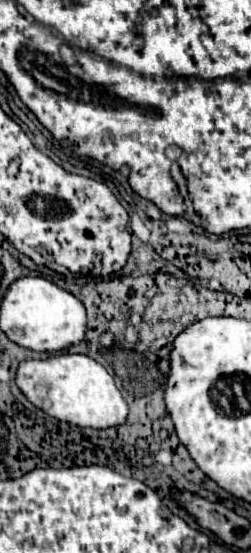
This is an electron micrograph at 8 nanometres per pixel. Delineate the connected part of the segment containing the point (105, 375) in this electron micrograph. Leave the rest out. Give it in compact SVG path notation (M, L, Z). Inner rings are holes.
M52 355L48 359L24 361L18 367L16 385L28 397L28 401L34 403L38 409L42 409L50 417L56 417L56 419L66 421L70 425L108 429L108 427L118 427L118 425L126 423L126 417L128 417L128 405L126 405L122 393L118 391L114 377L98 361L94 361L88 355Z

